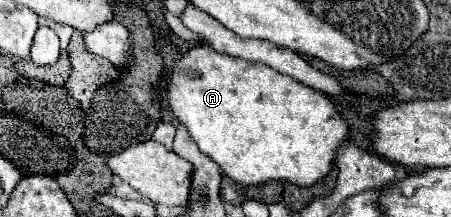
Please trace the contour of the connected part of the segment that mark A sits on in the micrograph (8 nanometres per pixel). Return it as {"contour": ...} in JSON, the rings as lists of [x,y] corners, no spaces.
{"contour":[[[209,46],[191,48],[191,52],[177,62],[167,88],[167,102],[177,120],[187,126],[201,152],[215,160],[221,170],[239,184],[285,180],[299,188],[311,188],[331,172],[337,148],[349,140],[349,124],[325,94],[273,70],[267,64],[225,56]]]}

